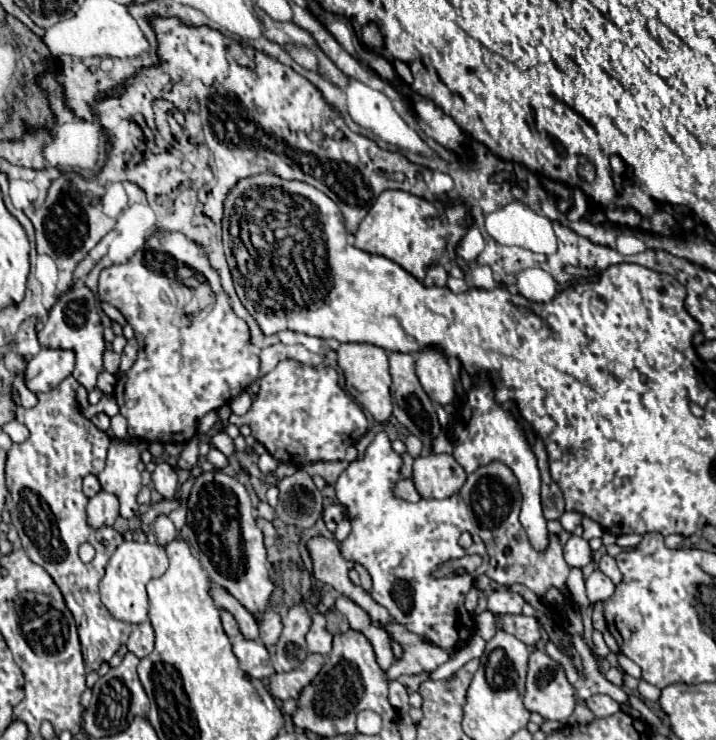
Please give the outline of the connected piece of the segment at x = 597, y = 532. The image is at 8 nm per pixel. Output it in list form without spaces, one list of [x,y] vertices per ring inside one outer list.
[[[583,516],[581,525],[583,528],[582,537],[586,540],[601,538],[605,532],[599,523],[595,523],[594,520],[587,516]]]

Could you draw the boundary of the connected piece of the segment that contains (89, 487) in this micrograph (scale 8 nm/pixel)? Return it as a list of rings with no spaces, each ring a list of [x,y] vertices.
[[[87,475],[87,477],[83,479],[83,491],[85,491],[87,497],[93,497],[95,493],[101,491],[101,485],[99,485],[99,481],[97,481],[95,475]]]

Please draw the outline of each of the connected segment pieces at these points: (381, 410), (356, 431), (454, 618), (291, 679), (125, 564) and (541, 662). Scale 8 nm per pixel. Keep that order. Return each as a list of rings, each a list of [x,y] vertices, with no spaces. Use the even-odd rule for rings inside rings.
[[[343,343],[337,349],[337,365],[343,369],[345,375],[345,389],[349,395],[361,403],[363,409],[367,409],[377,423],[385,423],[391,417],[393,405],[391,405],[391,375],[387,371],[387,353],[369,343]]]
[[[285,359],[259,379],[259,393],[247,415],[231,415],[229,423],[249,425],[253,437],[281,463],[305,465],[313,461],[341,461],[345,449],[367,431],[361,407],[339,387],[339,375],[331,367],[307,367]]]
[[[379,431],[375,435],[373,443],[365,449],[365,457],[351,461],[349,467],[339,475],[339,479],[335,483],[335,493],[337,493],[339,503],[347,509],[347,517],[351,521],[351,533],[341,543],[341,555],[349,561],[361,563],[367,569],[367,573],[373,579],[371,597],[379,605],[387,607],[387,611],[393,615],[393,619],[397,623],[407,625],[409,631],[427,637],[431,643],[435,643],[447,651],[455,651],[457,647],[461,647],[461,643],[469,637],[469,631],[475,627],[475,623],[471,621],[471,615],[463,609],[463,599],[465,599],[467,591],[473,587],[479,573],[487,571],[487,563],[489,563],[487,551],[485,551],[485,545],[481,539],[473,541],[475,547],[471,547],[471,551],[479,551],[479,555],[483,557],[481,571],[477,569],[471,575],[465,573],[465,575],[457,575],[457,577],[433,579],[431,575],[439,565],[443,565],[449,559],[459,559],[463,555],[469,555],[469,549],[463,549],[457,541],[459,541],[459,535],[465,531],[463,523],[471,525],[471,527],[477,525],[475,515],[473,515],[471,507],[467,507],[467,503],[461,499],[461,495],[451,495],[447,499],[421,499],[417,503],[409,503],[409,501],[395,497],[393,489],[399,479],[401,465],[403,465],[403,459],[401,459],[401,455],[397,455],[393,451],[387,433]]]
[[[309,653],[307,659],[295,671],[275,673],[271,677],[271,695],[281,699],[281,701],[297,699],[301,695],[303,687],[307,687],[317,677],[317,673],[321,671],[323,663],[325,663],[323,655]]]
[[[123,541],[115,553],[111,555],[105,575],[99,581],[99,593],[103,605],[109,609],[109,613],[125,623],[145,623],[149,621],[149,599],[145,585],[149,579],[155,579],[167,571],[167,555],[163,555],[161,545],[151,543],[139,543],[139,541]]]
[[[535,649],[529,655],[525,707],[533,713],[543,715],[549,721],[561,721],[561,723],[567,723],[567,719],[575,709],[575,687],[567,681],[565,669],[557,661],[553,661],[545,651],[539,651],[539,649]]]

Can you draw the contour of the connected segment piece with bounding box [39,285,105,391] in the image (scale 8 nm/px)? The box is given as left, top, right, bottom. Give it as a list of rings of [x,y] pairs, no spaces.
[[[77,287],[65,291],[57,303],[49,311],[49,319],[45,327],[39,331],[39,341],[45,347],[63,347],[75,351],[77,363],[73,377],[87,389],[93,391],[97,385],[97,375],[103,371],[103,351],[105,351],[105,339],[103,339],[103,325],[97,313],[95,305],[95,293],[89,287]]]

